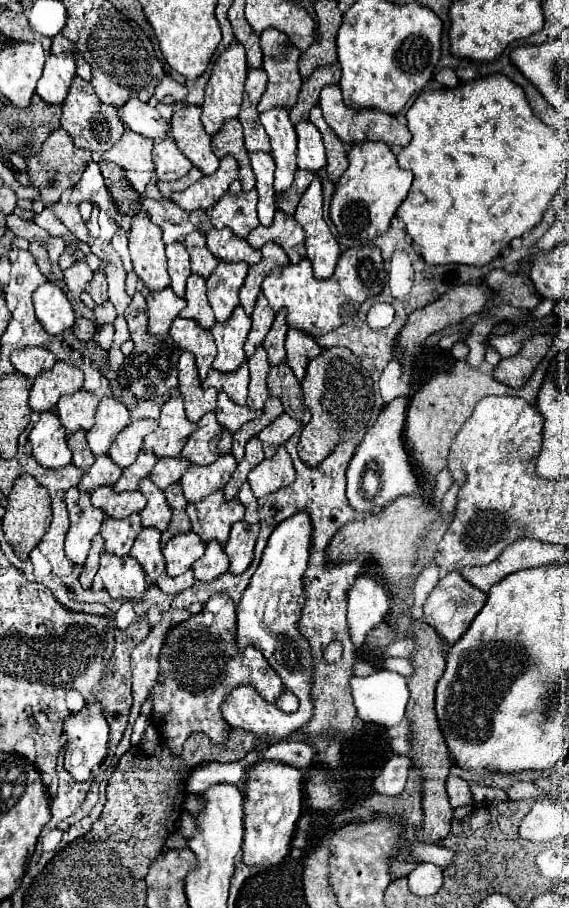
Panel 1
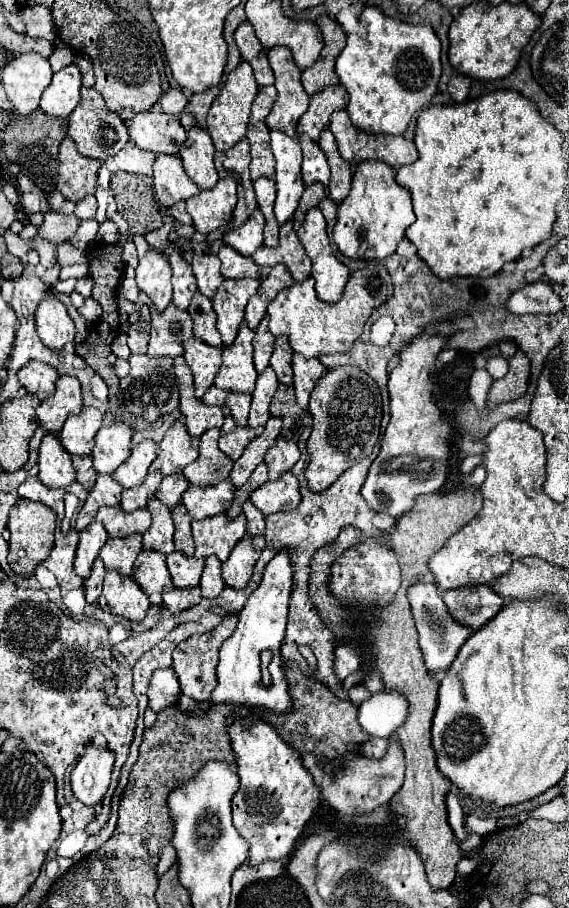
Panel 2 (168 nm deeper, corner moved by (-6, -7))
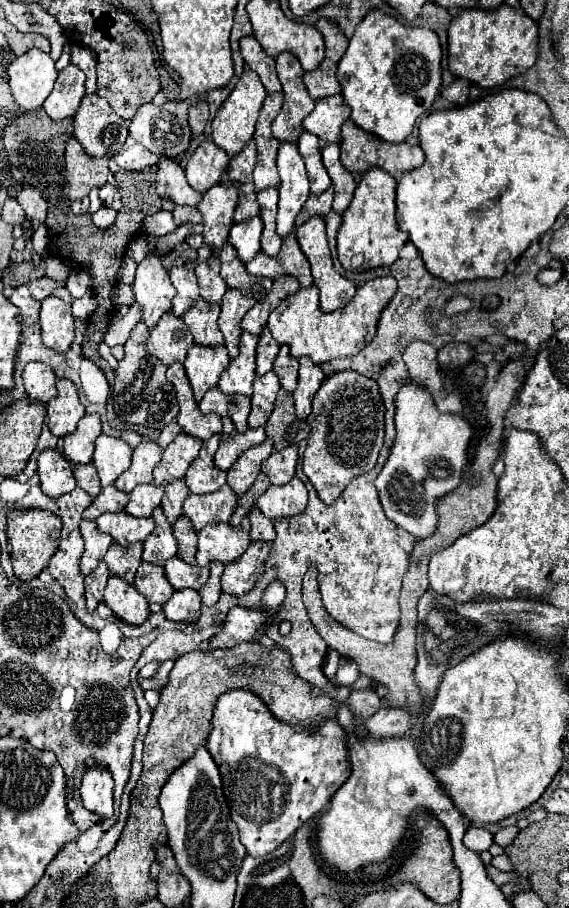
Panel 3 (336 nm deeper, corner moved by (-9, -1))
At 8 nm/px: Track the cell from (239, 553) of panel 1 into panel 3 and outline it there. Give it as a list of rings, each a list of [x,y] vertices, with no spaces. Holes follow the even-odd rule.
[[[266,542],[250,544],[248,550],[236,562],[226,566],[222,574],[222,592],[232,596],[248,594],[264,574],[268,552],[270,552],[270,544]]]

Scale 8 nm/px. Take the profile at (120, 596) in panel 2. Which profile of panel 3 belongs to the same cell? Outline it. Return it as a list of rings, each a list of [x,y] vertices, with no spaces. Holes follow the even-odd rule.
[[[118,576],[108,578],[104,590],[104,604],[114,612],[114,616],[136,626],[142,624],[150,614],[146,598],[140,596],[132,584],[124,582]]]

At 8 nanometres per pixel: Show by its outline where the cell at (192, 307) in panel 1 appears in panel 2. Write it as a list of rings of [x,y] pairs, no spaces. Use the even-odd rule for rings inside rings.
[[[197,292],[193,296],[193,302],[189,306],[189,314],[193,318],[193,336],[207,342],[209,346],[217,346],[221,348],[221,336],[219,336],[219,330],[215,328],[215,322],[217,322],[217,316],[213,312],[213,306],[211,306],[211,300],[205,298],[205,294]]]

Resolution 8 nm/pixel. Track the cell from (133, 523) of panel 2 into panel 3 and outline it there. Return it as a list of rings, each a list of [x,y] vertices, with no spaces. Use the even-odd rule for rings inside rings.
[[[106,512],[96,520],[96,524],[100,532],[110,534],[114,542],[120,544],[122,548],[128,548],[134,542],[144,542],[154,528],[152,518],[136,518],[136,516],[128,516],[126,512],[118,512],[118,514]]]

